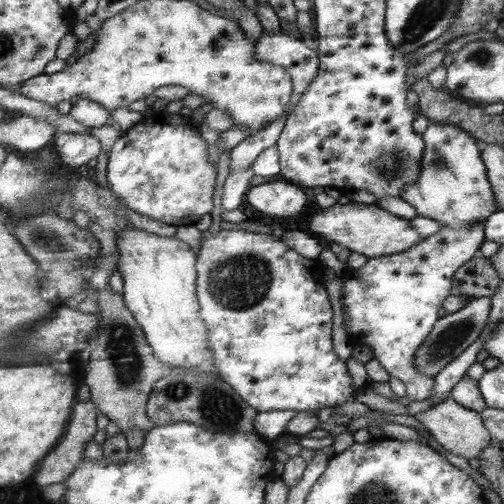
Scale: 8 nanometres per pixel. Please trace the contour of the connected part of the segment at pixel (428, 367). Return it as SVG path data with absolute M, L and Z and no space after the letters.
M474 297L467 302L458 312L448 313L434 325L433 332L426 338L424 344L418 349L415 357L415 366L419 371L427 375L437 375L444 366L452 362L458 354L464 352L471 344L474 344L484 327L487 325L490 309L492 308L491 297Z

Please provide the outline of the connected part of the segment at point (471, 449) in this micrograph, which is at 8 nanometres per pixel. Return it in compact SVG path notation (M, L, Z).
M452 397L430 407L430 409L420 412L415 416L426 427L426 434L430 434L431 439L441 449L448 450L456 456L462 456L466 460L479 458L482 451L490 446L493 441L493 435L485 427L481 413L476 410L470 410L469 407L462 406Z

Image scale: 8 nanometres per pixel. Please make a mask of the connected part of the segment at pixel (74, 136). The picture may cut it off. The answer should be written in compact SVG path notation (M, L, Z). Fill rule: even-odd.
M70 133L57 138L57 150L65 163L72 167L88 165L90 160L103 155L102 140L93 134Z

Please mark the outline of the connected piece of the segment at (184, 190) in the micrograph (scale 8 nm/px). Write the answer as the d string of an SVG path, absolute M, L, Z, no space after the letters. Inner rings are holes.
M154 110L150 114L142 116L142 118L137 122L136 125L123 131L122 138L116 143L116 147L111 152L111 158L109 160L109 169L107 174L107 179L113 191L119 196L122 205L128 207L129 210L135 213L144 215L146 217L152 218L153 220L162 222L164 224L171 224L176 227L186 226L186 224L195 224L204 216L204 214L209 214L212 212L212 194L215 194L214 190L214 164L210 164L208 160L208 144L202 140L200 132L190 124L191 120L184 115L178 116L178 113L168 113L167 111Z

